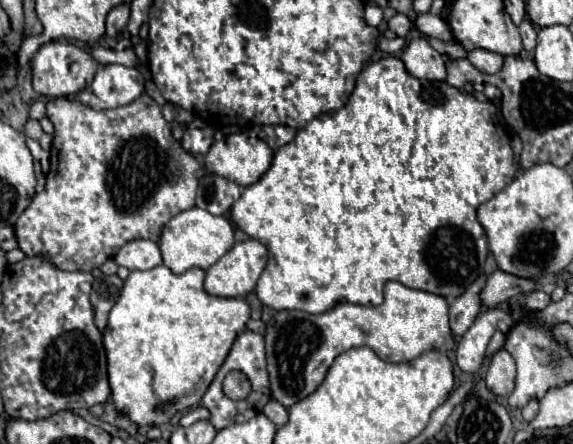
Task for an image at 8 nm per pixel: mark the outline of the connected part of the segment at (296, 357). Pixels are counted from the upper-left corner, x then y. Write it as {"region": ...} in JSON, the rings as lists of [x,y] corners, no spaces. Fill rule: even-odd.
{"region":[[[398,281],[388,283],[384,303],[378,307],[338,303],[332,311],[320,315],[278,311],[268,323],[264,339],[272,397],[284,407],[292,407],[314,393],[334,359],[352,347],[370,347],[384,361],[406,363],[430,349],[450,351],[456,343],[448,323],[446,299],[428,291],[408,289]]]}

